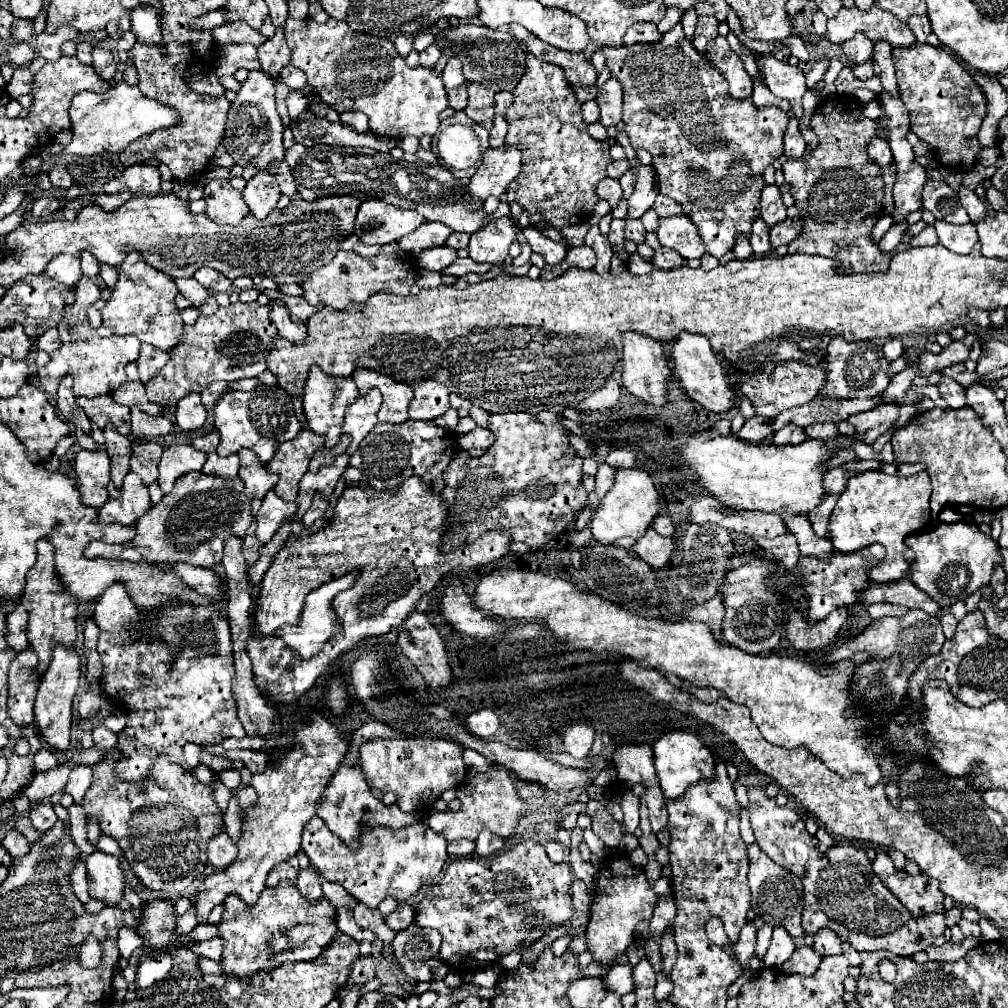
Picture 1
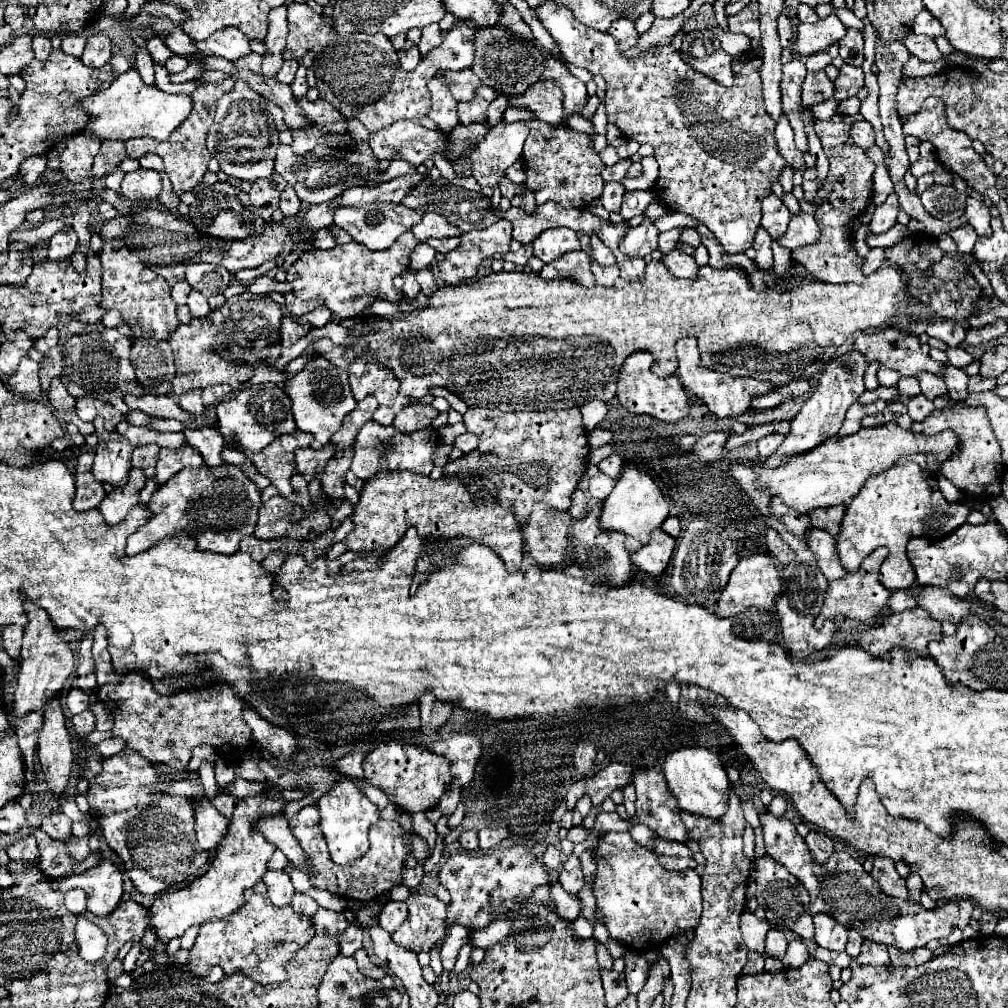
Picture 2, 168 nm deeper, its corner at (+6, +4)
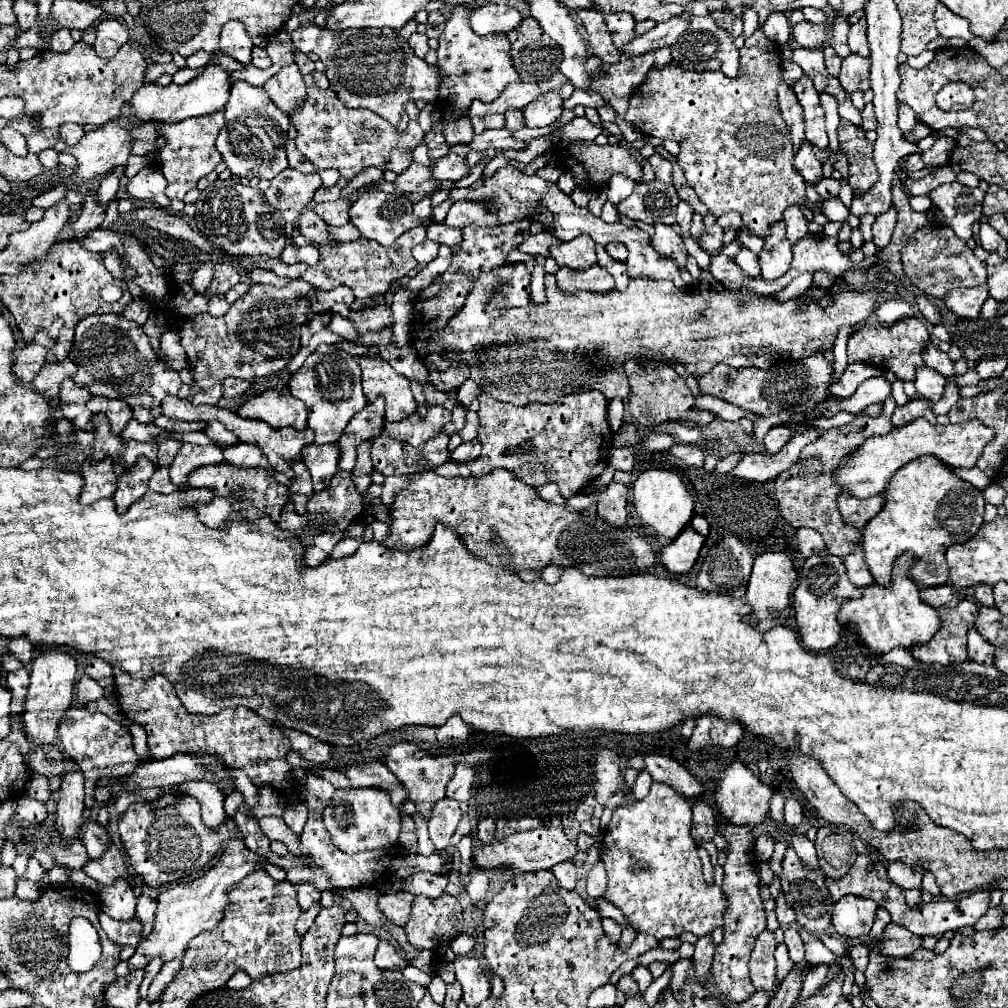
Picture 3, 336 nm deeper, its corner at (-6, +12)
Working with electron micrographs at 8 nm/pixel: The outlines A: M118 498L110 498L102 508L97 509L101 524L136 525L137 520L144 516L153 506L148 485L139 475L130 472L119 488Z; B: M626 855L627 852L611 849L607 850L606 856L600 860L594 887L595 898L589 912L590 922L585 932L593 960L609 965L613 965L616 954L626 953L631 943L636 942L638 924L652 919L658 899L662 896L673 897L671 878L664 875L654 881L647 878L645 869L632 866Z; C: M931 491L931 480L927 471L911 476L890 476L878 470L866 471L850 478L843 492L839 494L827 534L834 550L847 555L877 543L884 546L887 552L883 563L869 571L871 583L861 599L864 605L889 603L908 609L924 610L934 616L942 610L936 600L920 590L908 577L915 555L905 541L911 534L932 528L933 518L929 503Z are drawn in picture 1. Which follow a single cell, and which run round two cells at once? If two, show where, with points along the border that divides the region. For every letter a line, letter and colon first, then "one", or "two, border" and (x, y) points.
A: one
B: one
C: two, border (907, 576), (894, 582), (871, 582)

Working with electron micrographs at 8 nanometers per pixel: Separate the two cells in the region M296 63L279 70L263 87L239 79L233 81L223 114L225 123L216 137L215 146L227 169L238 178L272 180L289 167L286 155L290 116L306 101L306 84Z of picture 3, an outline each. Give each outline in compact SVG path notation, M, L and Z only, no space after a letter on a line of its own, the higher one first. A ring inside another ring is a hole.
M292 63L279 70L263 86L270 101L288 117L302 108L306 101L306 84L302 80L296 63Z
M244 79L233 81L223 114L225 123L216 137L215 146L234 176L272 180L289 167L285 146L289 139L290 117L270 101L263 87L249 84Z

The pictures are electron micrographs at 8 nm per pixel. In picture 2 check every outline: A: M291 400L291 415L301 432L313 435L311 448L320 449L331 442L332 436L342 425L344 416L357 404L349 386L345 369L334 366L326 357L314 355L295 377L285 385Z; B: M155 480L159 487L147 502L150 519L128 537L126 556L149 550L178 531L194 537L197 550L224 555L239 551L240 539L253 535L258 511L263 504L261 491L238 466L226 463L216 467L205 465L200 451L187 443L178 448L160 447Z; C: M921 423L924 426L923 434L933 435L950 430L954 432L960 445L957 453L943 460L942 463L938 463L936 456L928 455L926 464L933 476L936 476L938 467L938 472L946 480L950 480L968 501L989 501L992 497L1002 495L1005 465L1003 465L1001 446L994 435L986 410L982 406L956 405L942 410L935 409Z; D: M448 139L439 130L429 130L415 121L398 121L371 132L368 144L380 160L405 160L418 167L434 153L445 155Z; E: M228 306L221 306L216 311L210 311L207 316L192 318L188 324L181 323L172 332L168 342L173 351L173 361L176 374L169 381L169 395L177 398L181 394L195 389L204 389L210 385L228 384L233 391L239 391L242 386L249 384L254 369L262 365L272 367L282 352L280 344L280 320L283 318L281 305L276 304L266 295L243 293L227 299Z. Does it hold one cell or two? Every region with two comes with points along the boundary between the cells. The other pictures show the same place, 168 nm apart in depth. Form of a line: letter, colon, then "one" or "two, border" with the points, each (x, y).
A: one
B: two, border (204, 465), (185, 467), (159, 486)
C: one
D: one
E: one

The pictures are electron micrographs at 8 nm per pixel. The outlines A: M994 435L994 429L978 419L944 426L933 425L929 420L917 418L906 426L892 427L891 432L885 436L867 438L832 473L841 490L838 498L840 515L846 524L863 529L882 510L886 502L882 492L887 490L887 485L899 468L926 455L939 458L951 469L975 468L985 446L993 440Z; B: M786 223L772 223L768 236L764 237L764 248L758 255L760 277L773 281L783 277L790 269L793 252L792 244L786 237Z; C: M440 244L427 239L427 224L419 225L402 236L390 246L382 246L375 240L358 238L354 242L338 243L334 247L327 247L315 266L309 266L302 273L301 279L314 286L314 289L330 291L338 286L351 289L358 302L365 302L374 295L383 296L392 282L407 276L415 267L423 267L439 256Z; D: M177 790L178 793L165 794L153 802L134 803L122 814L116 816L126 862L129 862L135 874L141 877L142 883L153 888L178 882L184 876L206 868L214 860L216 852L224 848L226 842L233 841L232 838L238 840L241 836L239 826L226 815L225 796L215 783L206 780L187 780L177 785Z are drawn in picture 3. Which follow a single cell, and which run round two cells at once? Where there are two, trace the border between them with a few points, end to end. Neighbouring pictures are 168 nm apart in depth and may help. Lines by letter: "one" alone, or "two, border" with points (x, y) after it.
A: two, border (841, 491), (845, 490), (858, 498), (867, 498), (876, 494), (881, 495)
B: one
C: two, border (426, 239), (417, 243), (411, 249), (411, 255), (418, 265)
D: two, border (178, 792), (190, 795), (197, 802), (202, 821), (207, 826), (216, 828), (226, 816)

